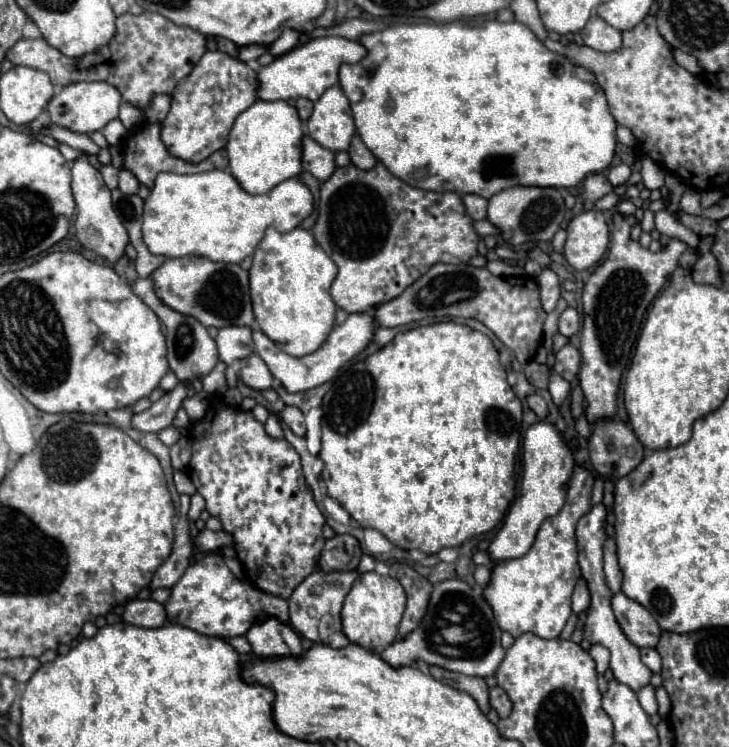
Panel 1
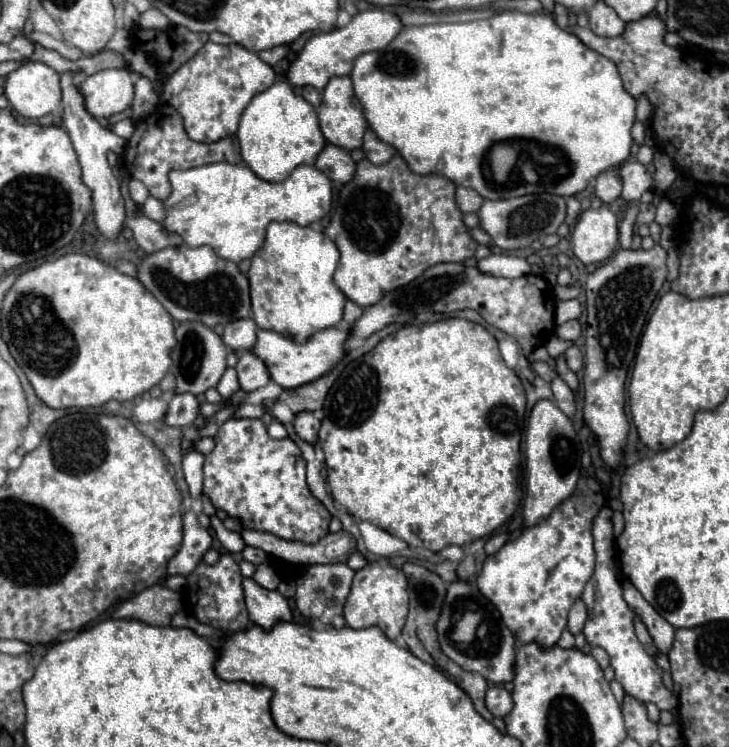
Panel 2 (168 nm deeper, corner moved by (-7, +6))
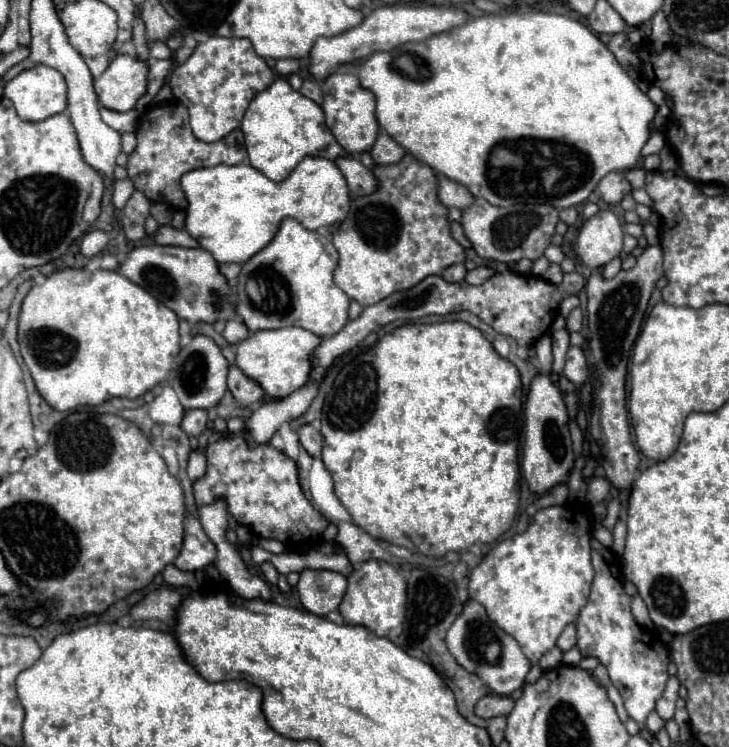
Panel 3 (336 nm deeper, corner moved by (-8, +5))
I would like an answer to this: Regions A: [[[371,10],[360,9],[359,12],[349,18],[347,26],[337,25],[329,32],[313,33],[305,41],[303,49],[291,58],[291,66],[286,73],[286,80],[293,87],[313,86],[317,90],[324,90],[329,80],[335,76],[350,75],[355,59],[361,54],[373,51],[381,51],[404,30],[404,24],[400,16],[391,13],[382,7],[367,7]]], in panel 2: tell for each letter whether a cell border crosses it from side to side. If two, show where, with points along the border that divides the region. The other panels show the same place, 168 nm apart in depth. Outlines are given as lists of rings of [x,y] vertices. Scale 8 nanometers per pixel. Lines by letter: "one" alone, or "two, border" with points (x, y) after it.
A: one

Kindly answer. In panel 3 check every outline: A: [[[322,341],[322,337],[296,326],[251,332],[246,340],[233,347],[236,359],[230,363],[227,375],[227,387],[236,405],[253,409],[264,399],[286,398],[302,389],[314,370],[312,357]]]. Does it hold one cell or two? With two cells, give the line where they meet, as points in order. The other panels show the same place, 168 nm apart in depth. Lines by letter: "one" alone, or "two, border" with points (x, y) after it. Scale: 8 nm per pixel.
A: two, border (233, 361), (260, 385), (266, 398)

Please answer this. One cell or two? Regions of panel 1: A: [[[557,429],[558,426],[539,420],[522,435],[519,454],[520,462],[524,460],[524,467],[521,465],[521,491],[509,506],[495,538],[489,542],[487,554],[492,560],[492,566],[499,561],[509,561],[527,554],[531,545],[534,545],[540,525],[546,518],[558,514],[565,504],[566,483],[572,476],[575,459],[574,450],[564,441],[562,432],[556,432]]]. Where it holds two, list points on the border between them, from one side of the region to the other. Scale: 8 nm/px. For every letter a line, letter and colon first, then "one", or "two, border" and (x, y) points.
A: one

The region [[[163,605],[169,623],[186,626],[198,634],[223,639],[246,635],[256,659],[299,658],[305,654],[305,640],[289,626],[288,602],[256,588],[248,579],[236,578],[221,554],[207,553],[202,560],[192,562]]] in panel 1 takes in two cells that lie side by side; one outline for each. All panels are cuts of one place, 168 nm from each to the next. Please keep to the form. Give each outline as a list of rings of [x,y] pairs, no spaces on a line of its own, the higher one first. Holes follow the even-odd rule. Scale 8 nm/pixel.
[[[207,553],[202,560],[192,562],[188,569],[183,573],[178,582],[172,586],[171,595],[168,601],[163,604],[167,621],[169,623],[180,624],[191,628],[198,634],[206,636],[216,636],[219,638],[231,638],[245,636],[253,624],[258,621],[266,621],[274,617],[282,624],[290,625],[289,604],[283,598],[263,592],[254,586],[248,579],[239,580],[226,566],[224,557],[221,554]]]
[[[271,617],[258,621],[246,633],[252,647],[252,656],[262,658],[299,658],[305,654],[305,640],[293,630],[292,626],[282,624]]]

